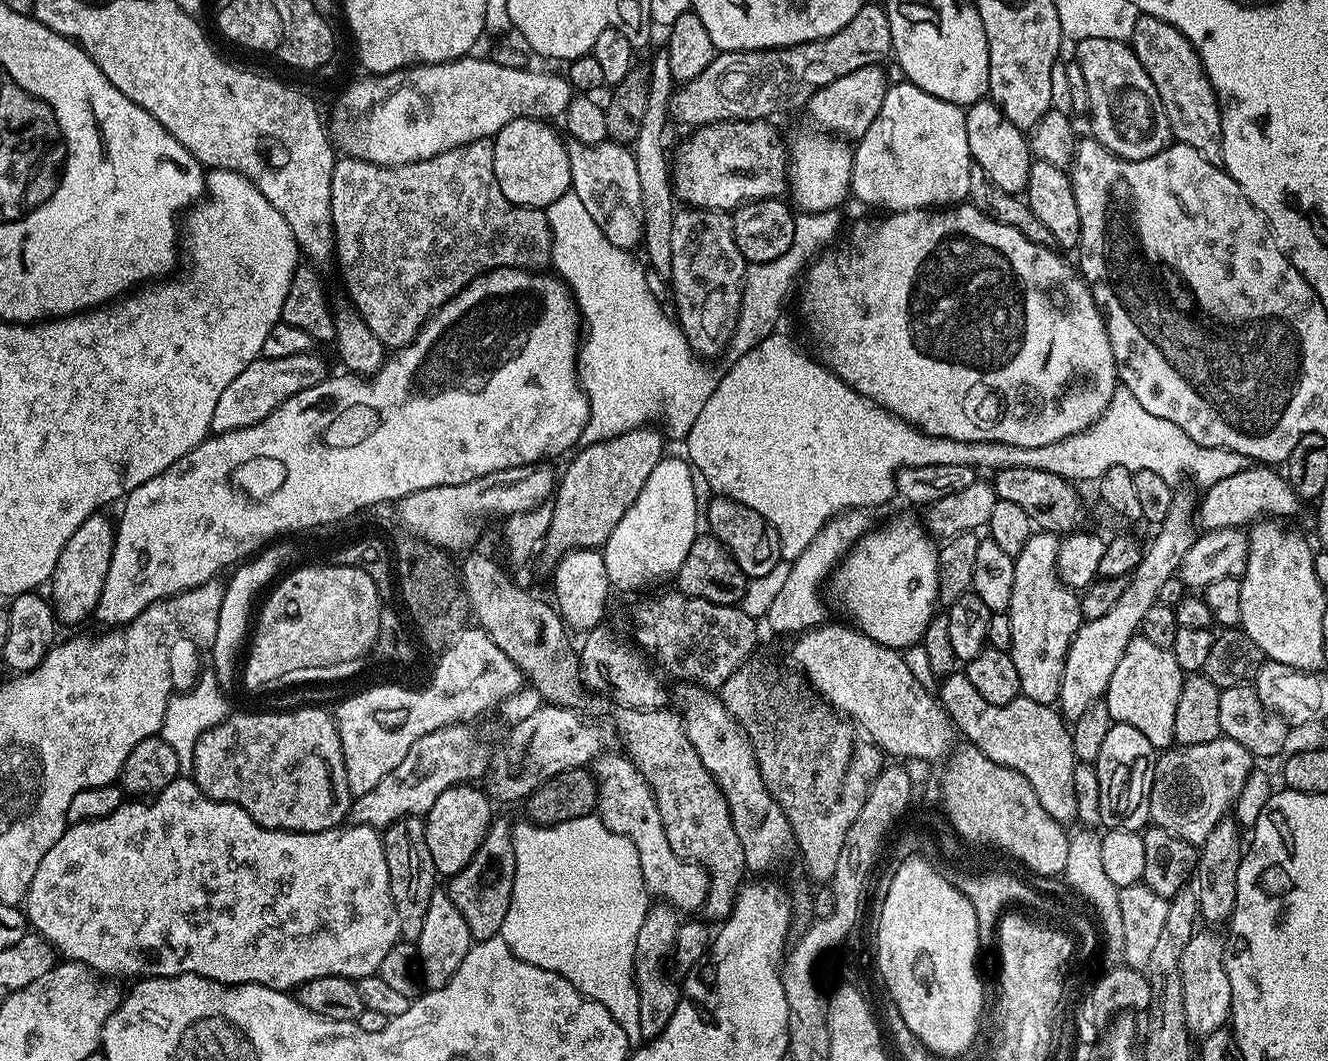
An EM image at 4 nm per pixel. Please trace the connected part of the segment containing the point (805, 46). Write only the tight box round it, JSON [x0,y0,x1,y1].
[670,2,892,124]

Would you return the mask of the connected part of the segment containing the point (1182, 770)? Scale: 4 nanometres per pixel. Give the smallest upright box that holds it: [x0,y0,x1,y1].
[1148,735,1254,845]

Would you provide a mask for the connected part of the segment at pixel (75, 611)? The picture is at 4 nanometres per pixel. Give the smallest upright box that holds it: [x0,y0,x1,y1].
[50,514,115,625]

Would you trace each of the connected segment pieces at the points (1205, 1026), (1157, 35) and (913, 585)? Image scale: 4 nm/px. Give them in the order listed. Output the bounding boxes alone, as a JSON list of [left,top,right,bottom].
[[1178,930,1232,1038],[1130,14,1222,164],[832,516,938,650]]

